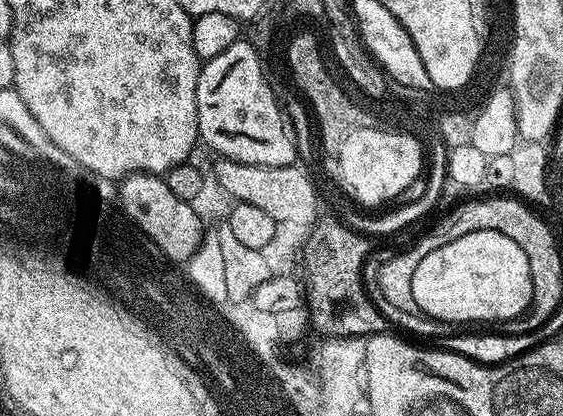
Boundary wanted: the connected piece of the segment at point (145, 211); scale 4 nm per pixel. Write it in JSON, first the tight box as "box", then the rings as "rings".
{"box":[120,172,204,263],"rings":[[[141,172],[132,174],[121,179],[120,194],[121,190],[125,217],[153,240],[171,263],[184,263],[197,255],[204,233],[203,219],[194,213],[190,204],[180,200],[180,196],[172,196],[165,177]]]}

